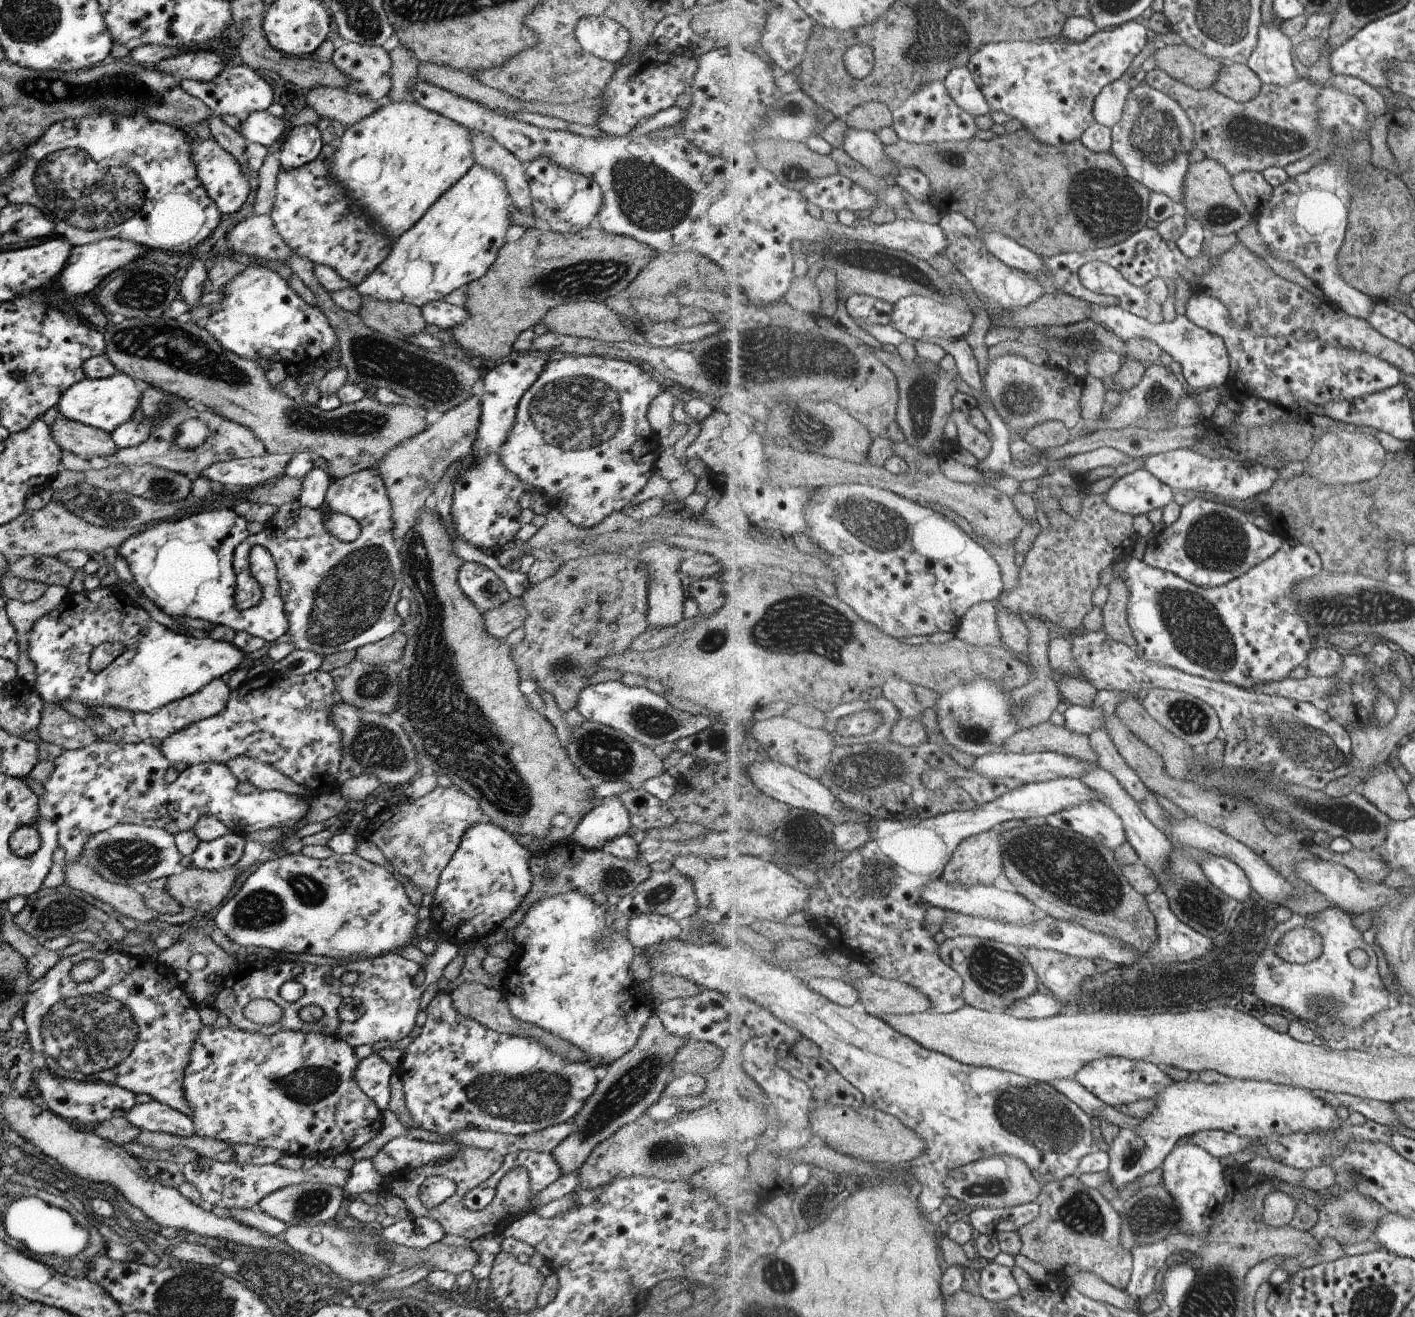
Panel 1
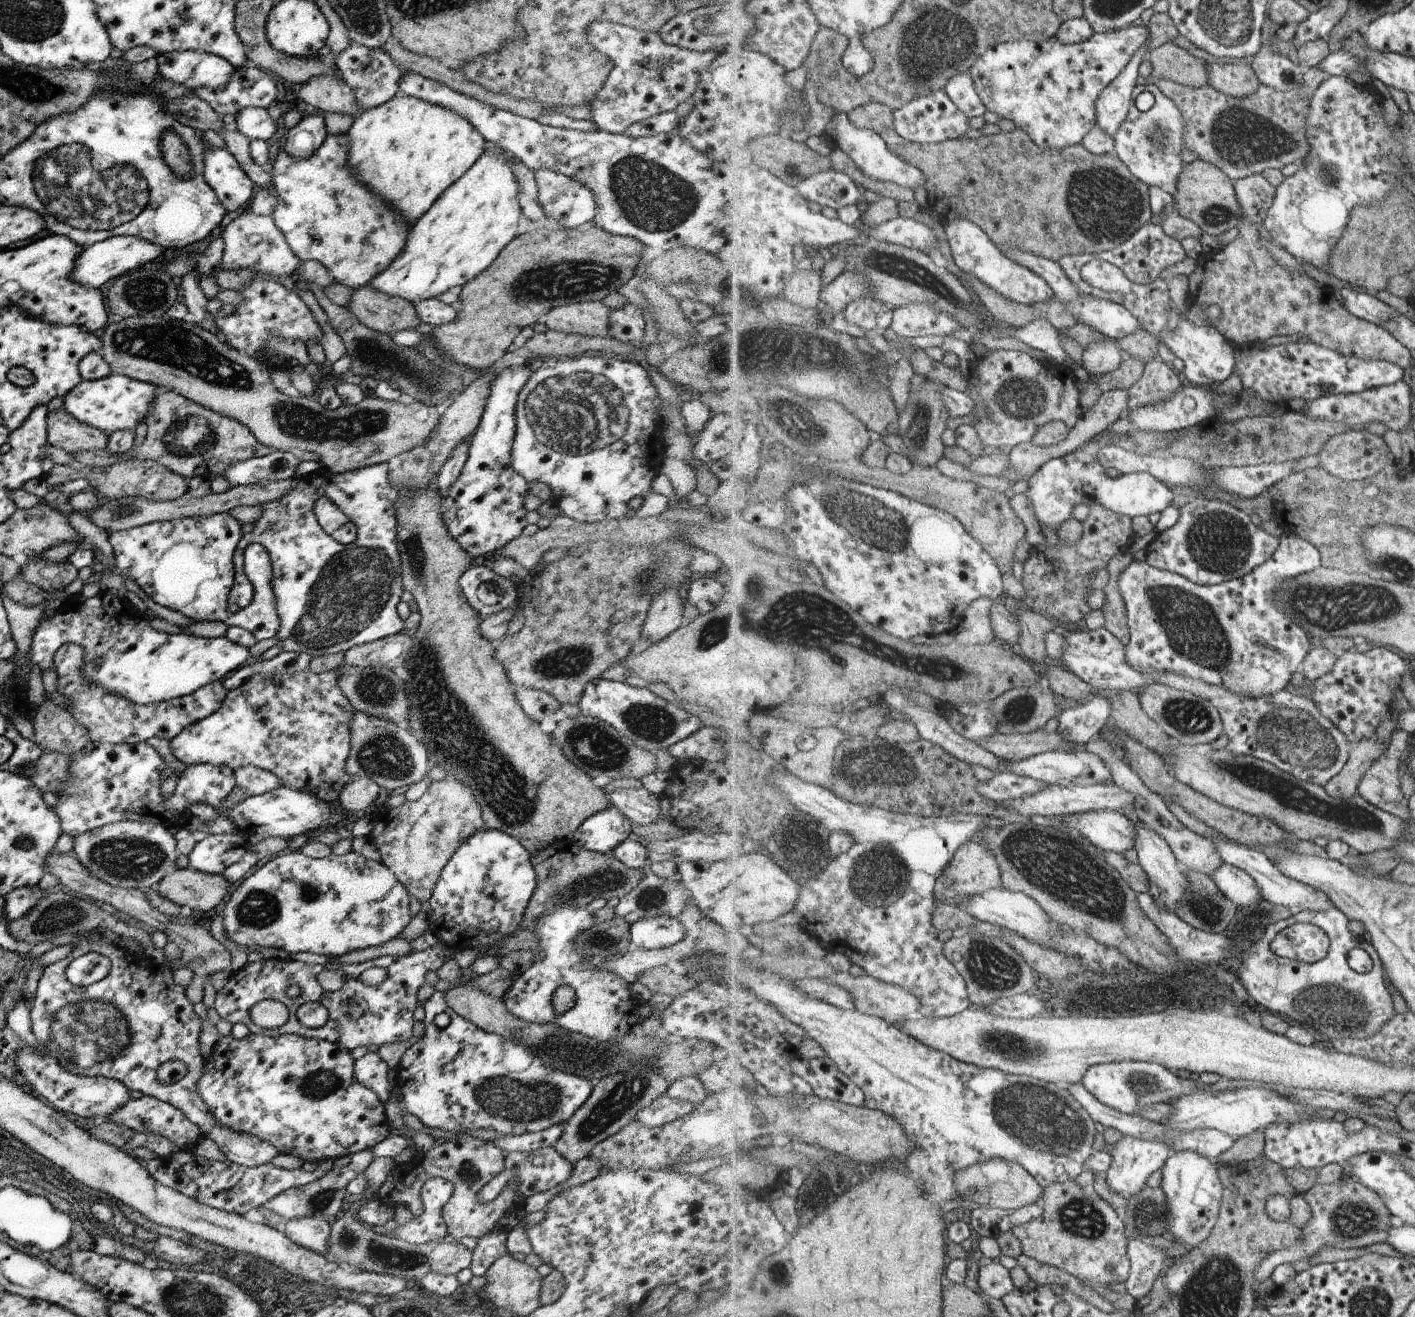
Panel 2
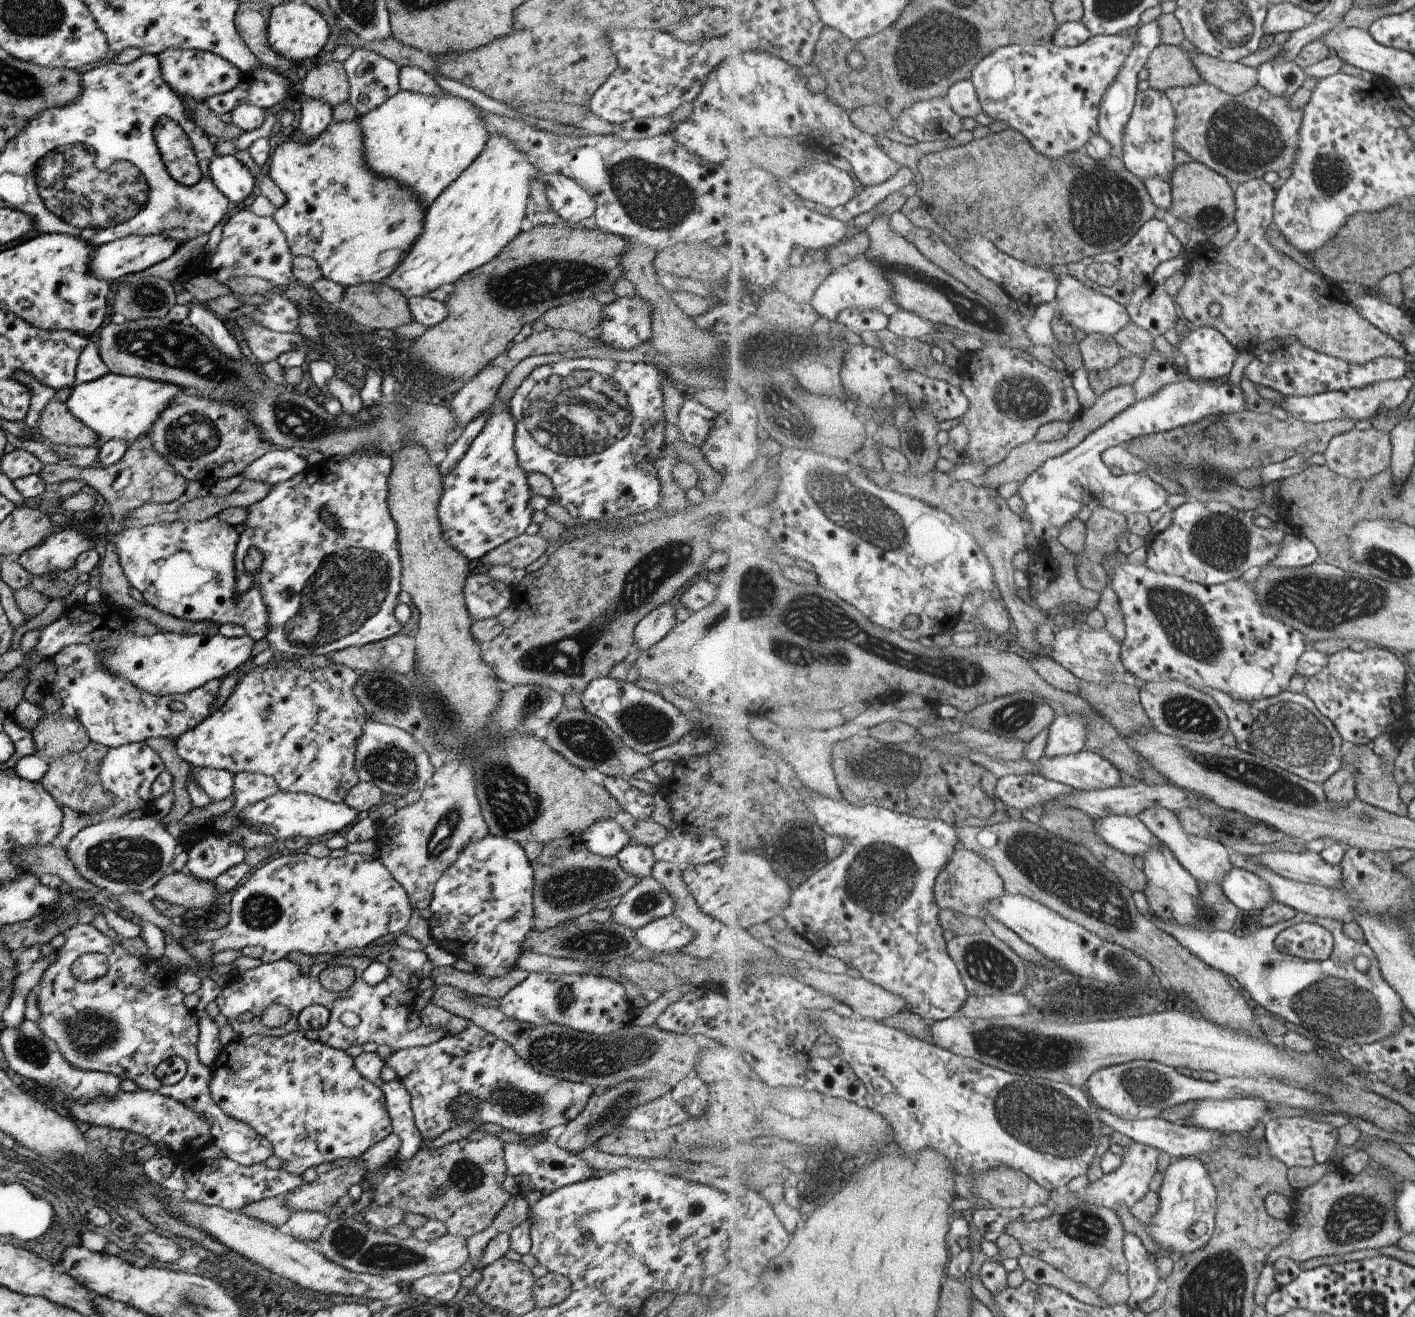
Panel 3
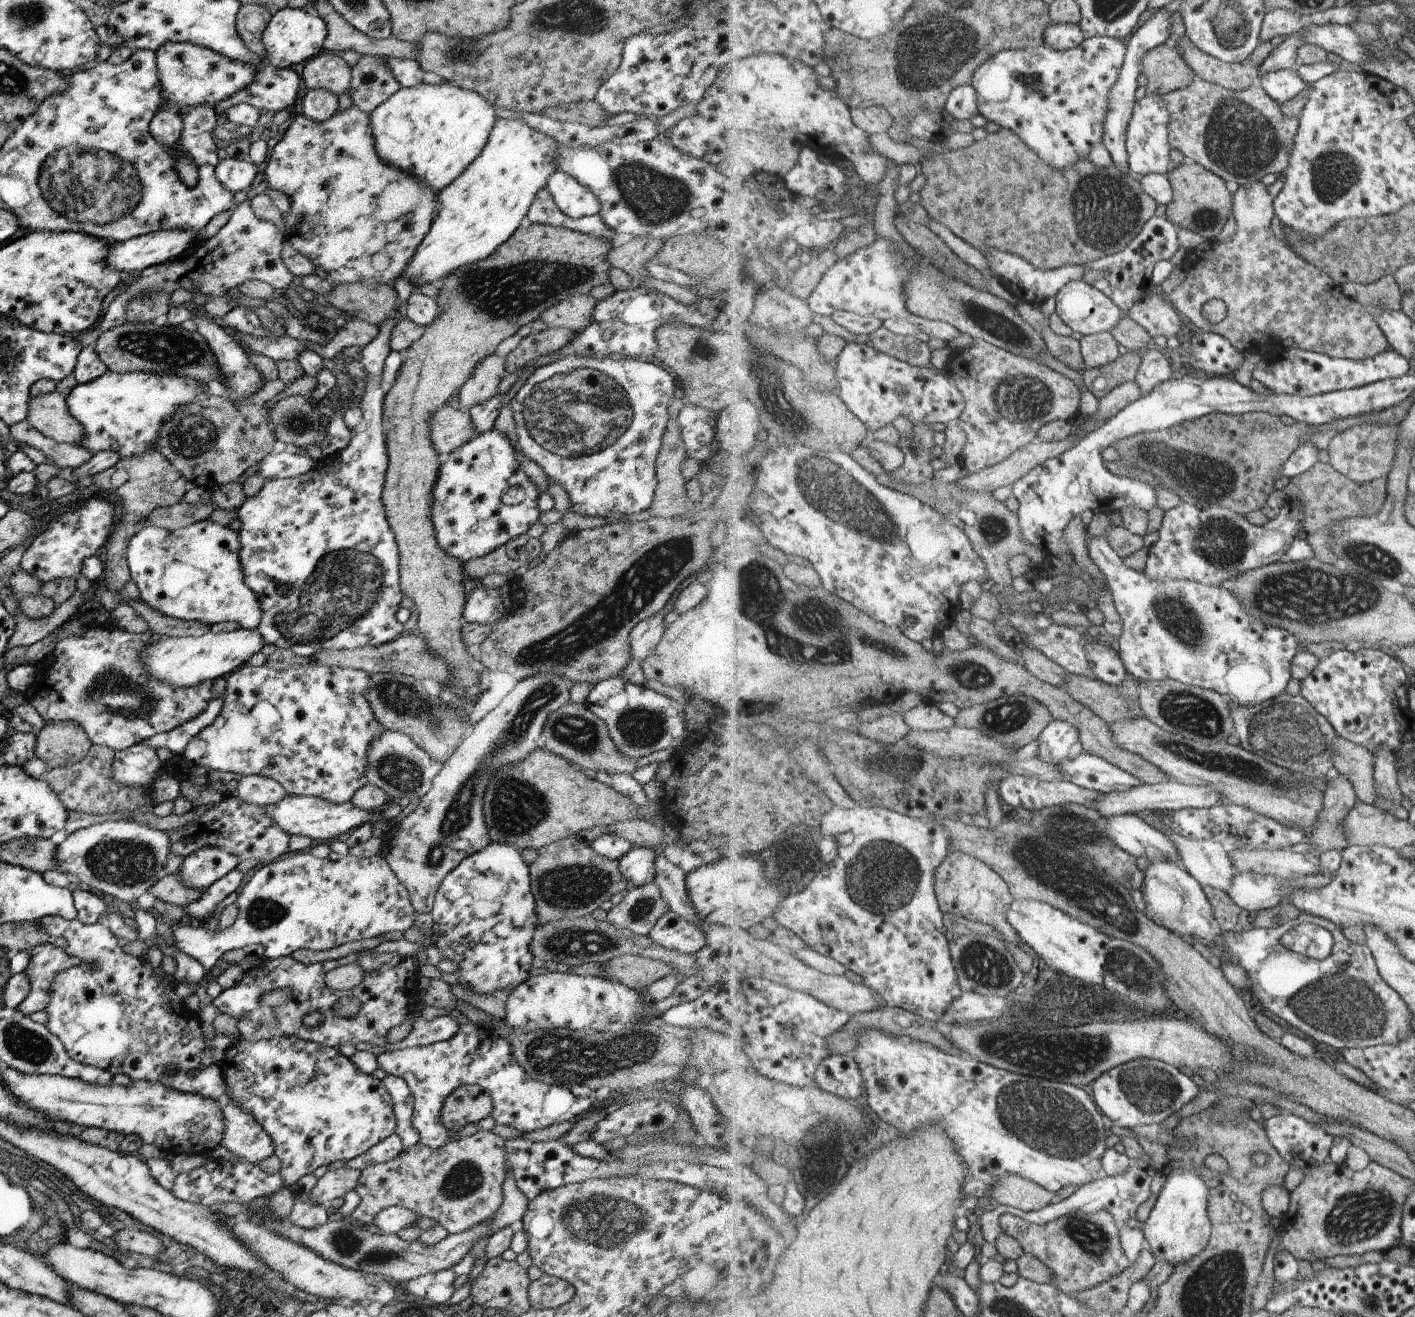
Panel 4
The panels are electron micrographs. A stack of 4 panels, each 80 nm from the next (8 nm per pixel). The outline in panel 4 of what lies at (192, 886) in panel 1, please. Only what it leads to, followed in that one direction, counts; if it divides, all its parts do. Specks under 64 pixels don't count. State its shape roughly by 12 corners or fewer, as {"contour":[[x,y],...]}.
{"contour":[[163,875],[147,892],[182,908],[200,895],[175,875]]}

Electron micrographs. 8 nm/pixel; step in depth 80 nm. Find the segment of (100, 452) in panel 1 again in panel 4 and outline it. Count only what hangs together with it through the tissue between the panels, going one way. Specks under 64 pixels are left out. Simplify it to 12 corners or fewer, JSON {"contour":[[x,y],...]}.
{"contour":[[55,390],[29,399],[26,420],[57,443],[85,434]]}

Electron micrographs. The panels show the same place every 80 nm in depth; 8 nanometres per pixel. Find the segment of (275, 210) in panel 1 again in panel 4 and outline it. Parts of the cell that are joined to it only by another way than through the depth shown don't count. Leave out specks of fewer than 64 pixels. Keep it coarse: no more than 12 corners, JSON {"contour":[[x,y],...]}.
{"contour":[[353,105],[293,115],[267,187],[333,284],[392,284],[437,214]]}

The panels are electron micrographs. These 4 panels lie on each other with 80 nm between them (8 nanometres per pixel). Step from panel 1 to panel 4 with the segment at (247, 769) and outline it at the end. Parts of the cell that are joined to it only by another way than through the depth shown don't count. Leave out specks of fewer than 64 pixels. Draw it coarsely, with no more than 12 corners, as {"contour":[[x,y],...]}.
{"contour":[[241,776],[231,796],[257,806],[279,802],[285,790],[275,780]]}

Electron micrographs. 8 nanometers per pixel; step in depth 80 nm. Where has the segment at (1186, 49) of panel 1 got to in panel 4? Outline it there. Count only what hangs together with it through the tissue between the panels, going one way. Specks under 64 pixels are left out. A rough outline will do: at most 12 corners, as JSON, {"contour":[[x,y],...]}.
{"contour":[[1176,47],[1143,60],[1147,95],[1191,86],[1197,75]]}

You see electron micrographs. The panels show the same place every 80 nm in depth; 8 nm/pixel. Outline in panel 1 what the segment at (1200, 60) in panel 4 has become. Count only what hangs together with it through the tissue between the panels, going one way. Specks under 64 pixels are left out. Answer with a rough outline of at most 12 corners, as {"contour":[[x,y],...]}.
{"contour":[[1248,64],[1223,66],[1214,87],[1247,102],[1260,93],[1261,77]]}

